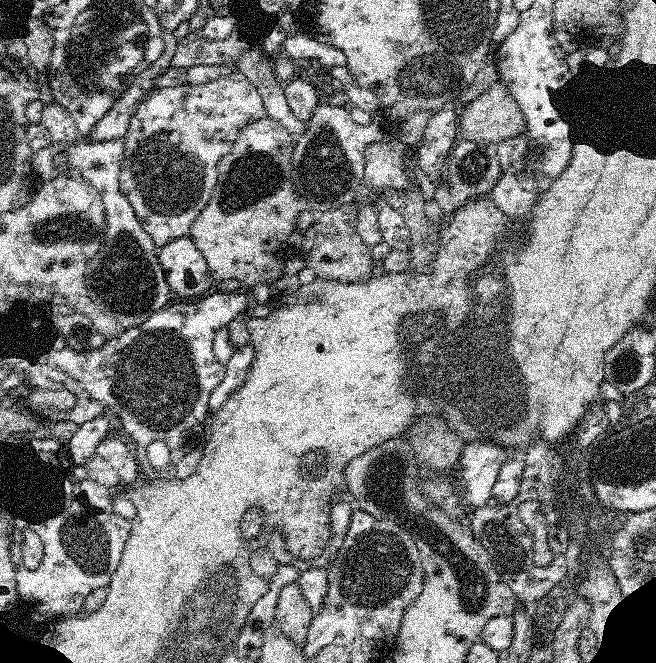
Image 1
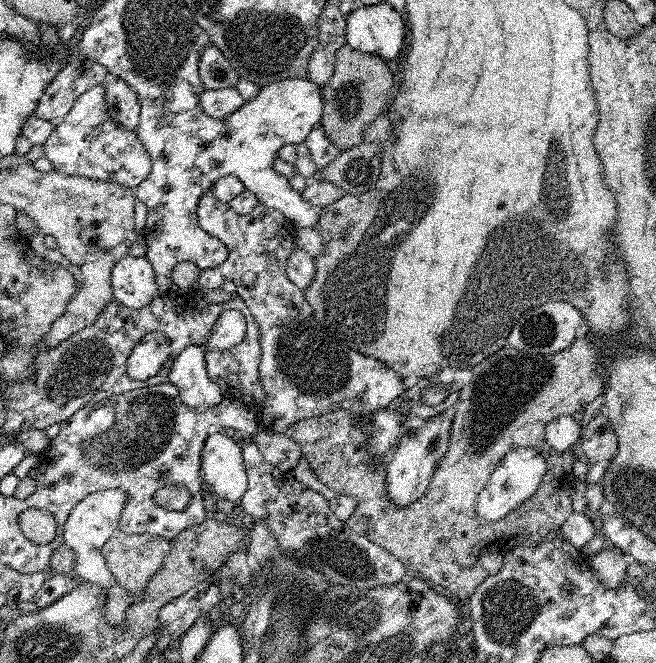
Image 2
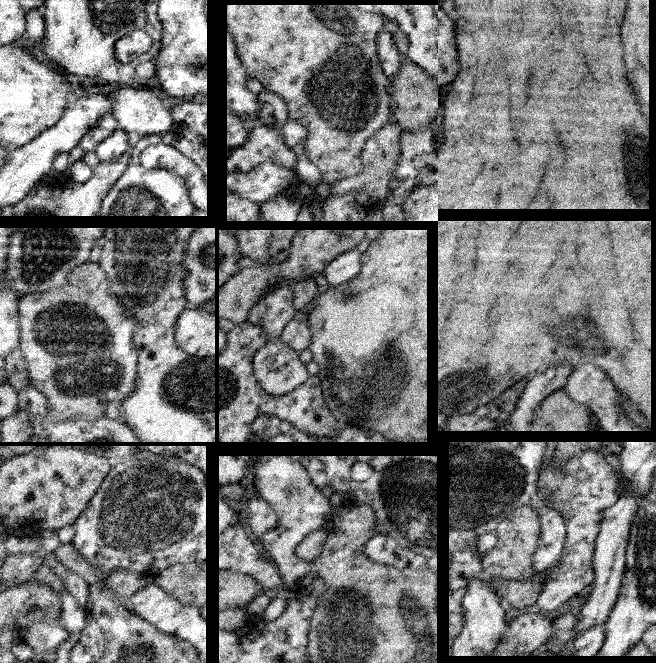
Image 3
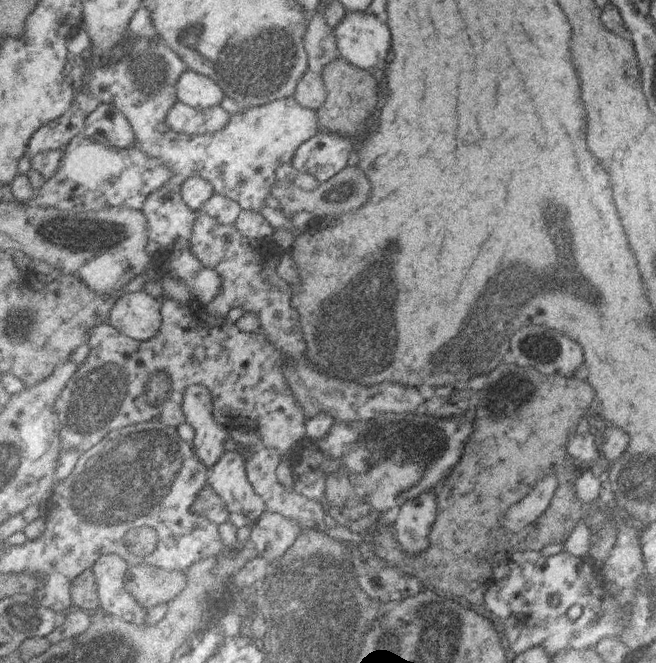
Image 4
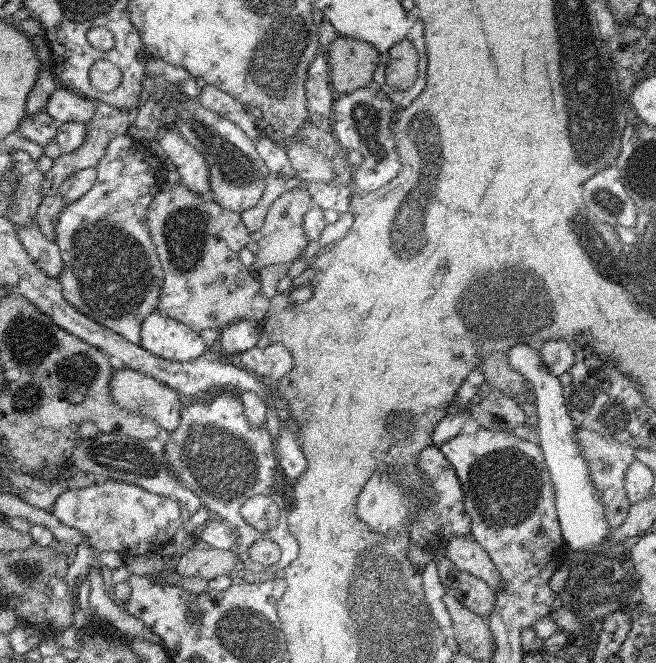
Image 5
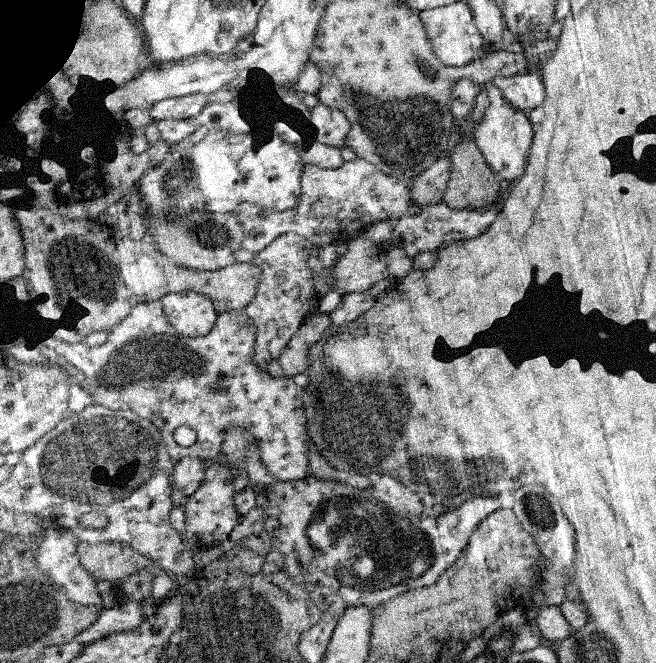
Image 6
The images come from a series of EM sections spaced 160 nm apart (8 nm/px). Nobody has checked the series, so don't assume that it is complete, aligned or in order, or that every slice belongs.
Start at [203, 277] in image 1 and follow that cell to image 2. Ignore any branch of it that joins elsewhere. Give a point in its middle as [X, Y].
[134, 283]

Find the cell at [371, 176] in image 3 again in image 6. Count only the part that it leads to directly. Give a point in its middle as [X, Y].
[430, 188]

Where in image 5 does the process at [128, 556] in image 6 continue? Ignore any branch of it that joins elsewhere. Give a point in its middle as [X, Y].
[199, 560]

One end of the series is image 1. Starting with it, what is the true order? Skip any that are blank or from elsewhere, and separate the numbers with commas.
1, 5, 3, 6, 4, 2

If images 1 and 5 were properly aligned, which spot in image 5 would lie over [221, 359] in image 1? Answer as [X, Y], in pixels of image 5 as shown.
[260, 401]

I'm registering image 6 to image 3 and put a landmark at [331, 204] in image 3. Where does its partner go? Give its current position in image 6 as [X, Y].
[350, 231]

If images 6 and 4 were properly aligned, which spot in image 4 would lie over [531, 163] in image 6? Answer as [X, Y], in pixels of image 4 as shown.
[392, 38]

